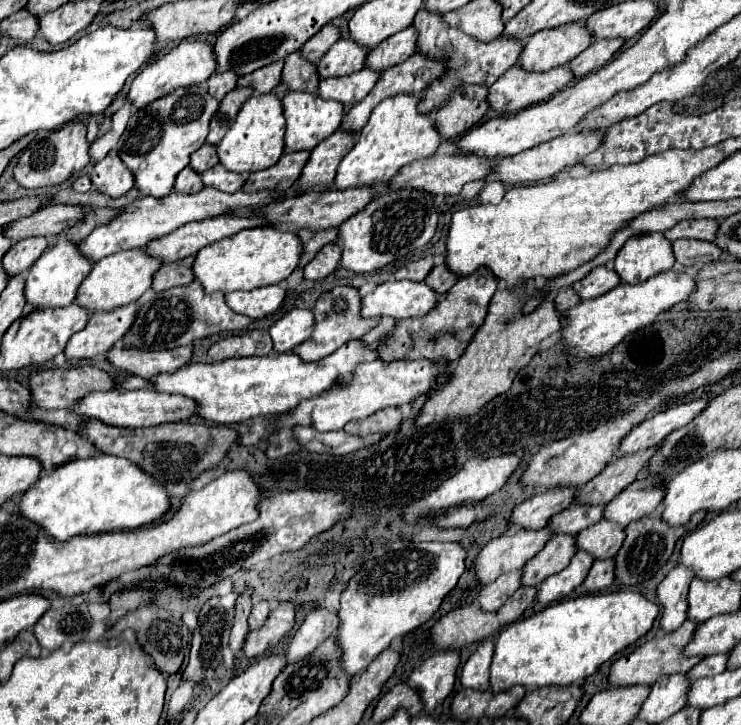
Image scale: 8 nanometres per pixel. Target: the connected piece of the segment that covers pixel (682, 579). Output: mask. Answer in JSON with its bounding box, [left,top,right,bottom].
[656,565,692,633]

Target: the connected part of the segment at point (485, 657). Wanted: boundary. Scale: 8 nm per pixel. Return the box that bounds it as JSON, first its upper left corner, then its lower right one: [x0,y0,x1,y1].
[460,639,494,691]

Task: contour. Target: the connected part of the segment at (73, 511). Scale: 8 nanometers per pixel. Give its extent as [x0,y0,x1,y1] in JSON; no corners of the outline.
[20,455,168,541]

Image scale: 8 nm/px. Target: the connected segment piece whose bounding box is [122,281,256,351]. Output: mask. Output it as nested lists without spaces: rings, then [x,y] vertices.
[[[190,283],[184,287],[172,287],[168,291],[158,293],[158,299],[144,299],[140,305],[136,319],[128,333],[124,335],[122,343],[124,347],[136,347],[142,351],[162,351],[162,349],[174,349],[180,345],[194,343],[196,339],[202,339],[212,333],[222,331],[240,331],[246,329],[256,319],[250,319],[246,315],[234,313],[224,303],[224,293],[212,293],[206,295],[198,283]]]

